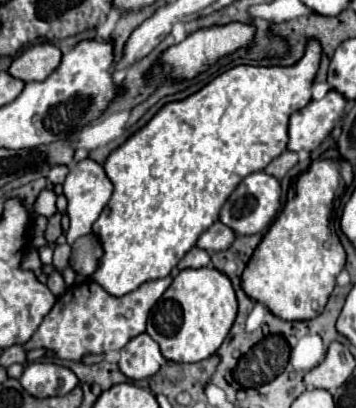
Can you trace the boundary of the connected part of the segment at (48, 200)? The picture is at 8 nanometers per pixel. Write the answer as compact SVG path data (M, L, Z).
M43 190L41 194L39 194L39 198L37 198L37 202L35 202L35 214L41 214L41 216L45 216L45 218L49 218L49 216L53 216L55 212L57 212L57 208L55 208L55 192L53 190Z

